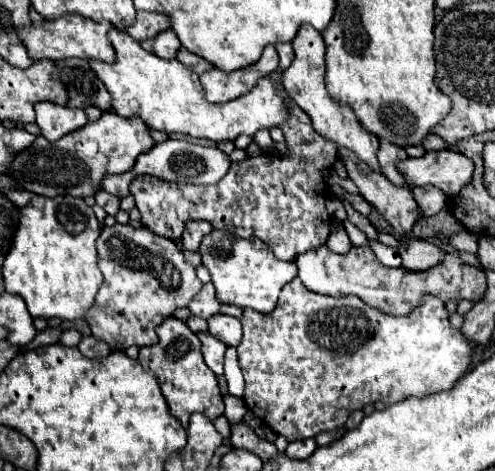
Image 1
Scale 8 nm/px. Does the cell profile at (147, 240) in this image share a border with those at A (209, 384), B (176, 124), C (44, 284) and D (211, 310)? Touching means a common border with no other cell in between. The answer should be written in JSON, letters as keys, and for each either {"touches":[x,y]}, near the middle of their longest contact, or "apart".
{"A":{"touches":[156,333]},"B":"apart","C":{"touches":[100,270]},"D":{"touches":[195,295]}}

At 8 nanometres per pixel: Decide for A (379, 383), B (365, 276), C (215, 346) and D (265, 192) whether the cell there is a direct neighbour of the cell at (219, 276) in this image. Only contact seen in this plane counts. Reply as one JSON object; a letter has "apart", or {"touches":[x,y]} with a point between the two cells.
{"A":{"touches":[275,304]},"B":{"touches":[296,268]},"C":"apart","D":{"touches":[259,239]}}

